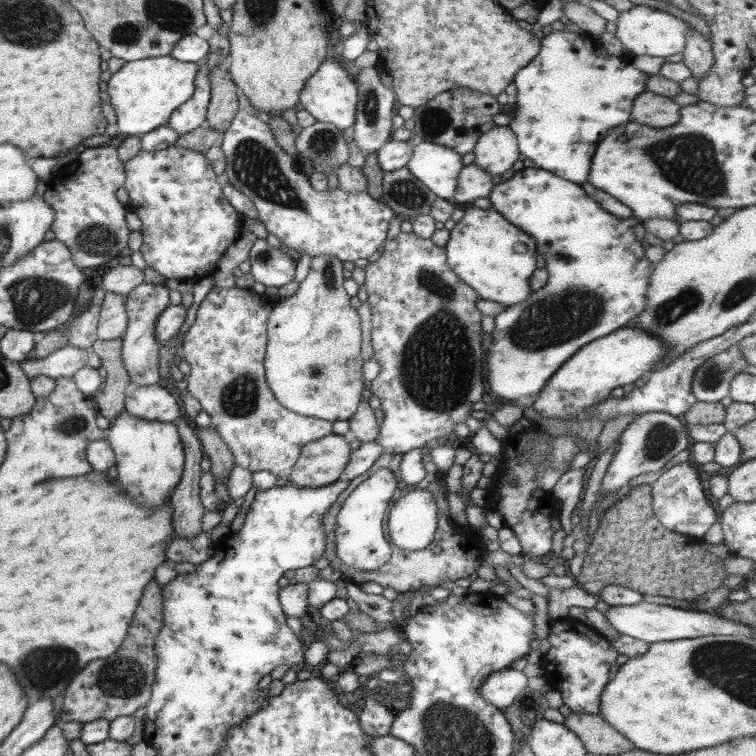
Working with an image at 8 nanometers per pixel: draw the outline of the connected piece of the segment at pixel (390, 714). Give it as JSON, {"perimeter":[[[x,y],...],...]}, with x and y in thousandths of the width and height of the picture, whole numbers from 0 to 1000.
{"perimeter":[[[485,914],[480,922],[484,930],[475,946],[478,966],[492,975],[515,974],[524,940],[497,926],[495,915]]]}

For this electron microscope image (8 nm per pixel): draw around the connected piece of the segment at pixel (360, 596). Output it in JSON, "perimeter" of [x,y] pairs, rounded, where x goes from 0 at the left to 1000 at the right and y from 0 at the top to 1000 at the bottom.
{"perimeter":[[[466,769],[458,770],[460,790],[467,791],[476,810],[496,817],[500,823],[520,824],[520,795],[511,792],[505,786],[484,786],[476,772]]]}

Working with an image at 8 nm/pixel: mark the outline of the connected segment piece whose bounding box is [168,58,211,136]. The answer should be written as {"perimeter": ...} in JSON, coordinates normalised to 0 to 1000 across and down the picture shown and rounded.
{"perimeter":[[[272,77],[261,83],[258,118],[254,127],[233,143],[222,159],[222,165],[238,179],[272,164],[274,146],[279,134],[278,91]]]}

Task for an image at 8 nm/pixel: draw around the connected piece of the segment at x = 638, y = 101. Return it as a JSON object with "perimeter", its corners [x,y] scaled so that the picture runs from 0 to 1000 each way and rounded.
{"perimeter":[[[853,119],[840,130],[835,159],[862,171],[877,171],[899,159],[899,144],[886,128]]]}

